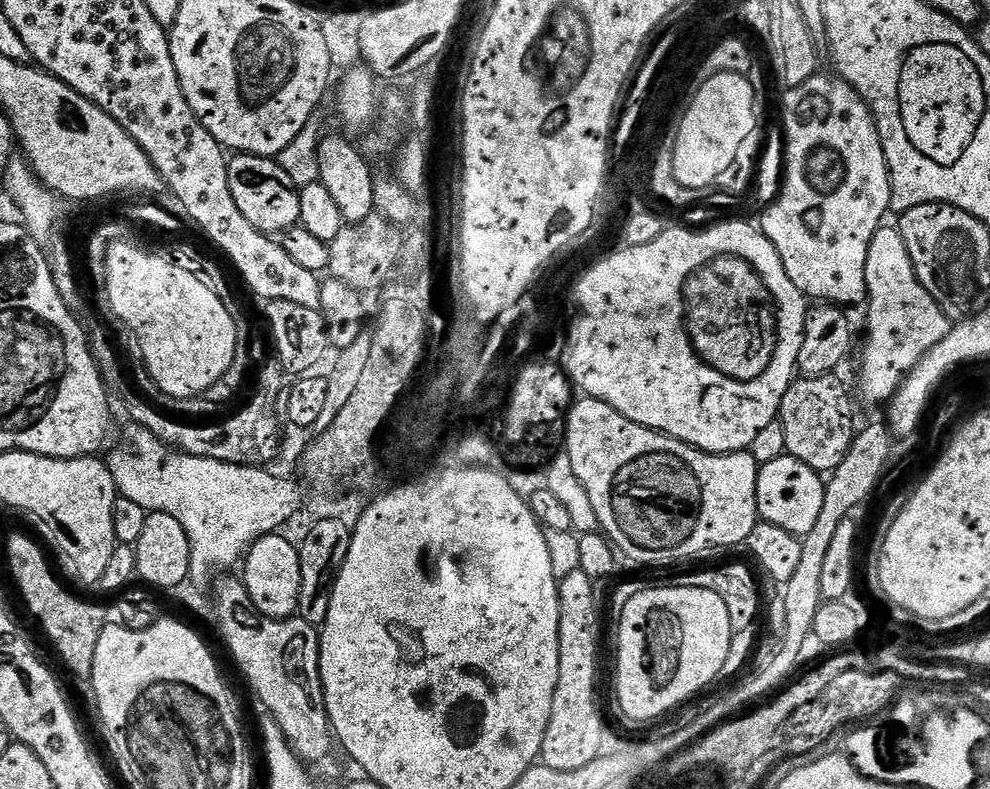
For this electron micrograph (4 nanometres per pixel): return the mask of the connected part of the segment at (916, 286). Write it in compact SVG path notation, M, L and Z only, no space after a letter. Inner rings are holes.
M888 227L874 234L866 254L868 341L860 356L860 396L868 404L881 406L888 404L911 369L946 338L950 327L949 317L918 282L899 227Z

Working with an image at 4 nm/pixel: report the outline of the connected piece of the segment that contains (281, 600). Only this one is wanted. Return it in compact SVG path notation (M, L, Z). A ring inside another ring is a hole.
M284 534L261 536L249 547L242 564L243 568L242 583L260 615L271 620L287 620L297 615L300 549L295 543L291 544Z

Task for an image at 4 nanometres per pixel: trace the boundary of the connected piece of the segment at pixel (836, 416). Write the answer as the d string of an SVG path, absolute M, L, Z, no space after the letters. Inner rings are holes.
M835 375L805 376L792 381L780 406L778 422L786 434L786 453L798 462L806 462L810 470L831 474L842 465L851 448L852 400L848 392L836 381Z

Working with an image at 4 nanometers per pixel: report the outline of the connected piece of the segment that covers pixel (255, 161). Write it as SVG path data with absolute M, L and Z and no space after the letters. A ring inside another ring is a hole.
M248 153L233 155L228 161L227 177L230 194L238 210L260 233L278 236L295 227L301 216L300 193L294 187L289 175L282 170L279 161L265 156L251 156Z

